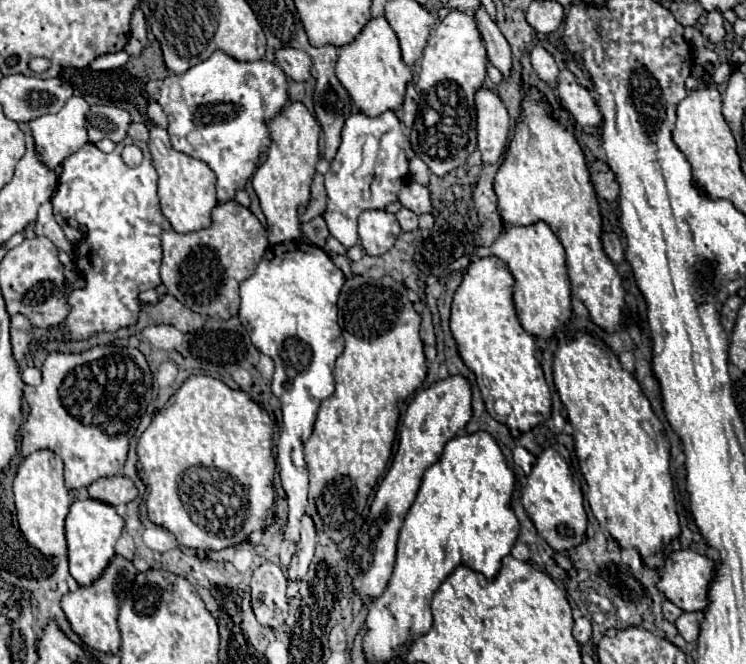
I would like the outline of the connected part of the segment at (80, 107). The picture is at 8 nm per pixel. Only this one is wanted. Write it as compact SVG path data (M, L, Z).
M69 98L67 104L55 112L55 114L45 114L39 116L31 122L27 122L31 134L33 134L33 142L35 142L35 152L41 158L41 162L53 170L57 164L61 164L67 156L71 156L75 150L79 150L83 144L87 144L87 130L85 130L85 114L87 114L87 102L83 98Z

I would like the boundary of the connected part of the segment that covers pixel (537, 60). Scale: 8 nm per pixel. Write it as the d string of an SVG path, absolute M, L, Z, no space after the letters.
M535 46L535 48L531 50L531 64L533 64L537 76L539 76L549 88L555 88L555 86L557 86L559 68L557 68L553 56L551 56L543 46Z

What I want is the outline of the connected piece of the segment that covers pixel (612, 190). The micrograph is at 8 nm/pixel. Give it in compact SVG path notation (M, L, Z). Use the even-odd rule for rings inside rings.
M595 160L591 166L591 184L595 190L595 196L613 202L619 194L619 186L613 180L613 174L609 170L609 166L603 160Z

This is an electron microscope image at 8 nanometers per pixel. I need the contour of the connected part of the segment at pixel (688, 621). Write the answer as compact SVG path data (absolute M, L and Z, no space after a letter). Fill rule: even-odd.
M683 612L677 620L675 626L679 630L679 634L687 640L687 642L695 642L699 636L699 622L703 620L701 612Z

